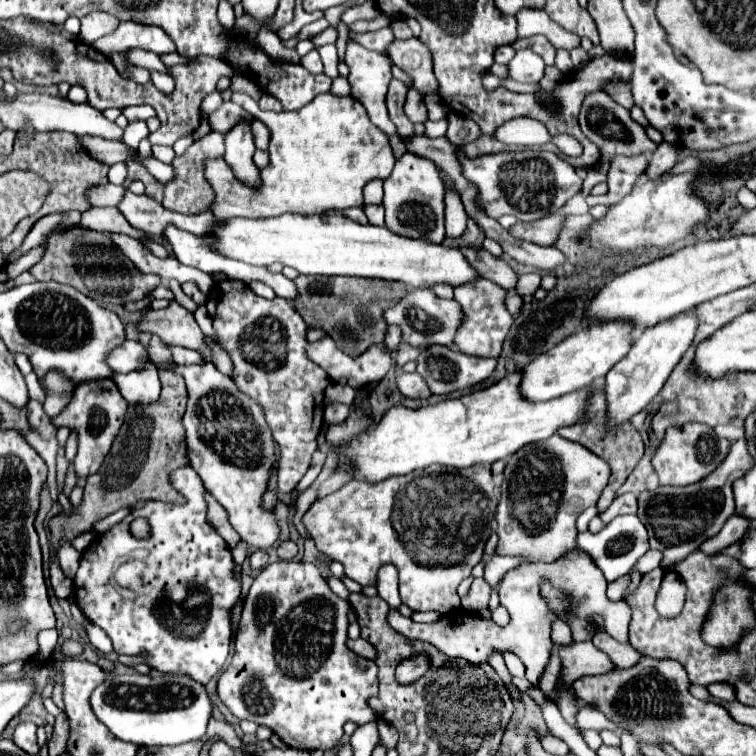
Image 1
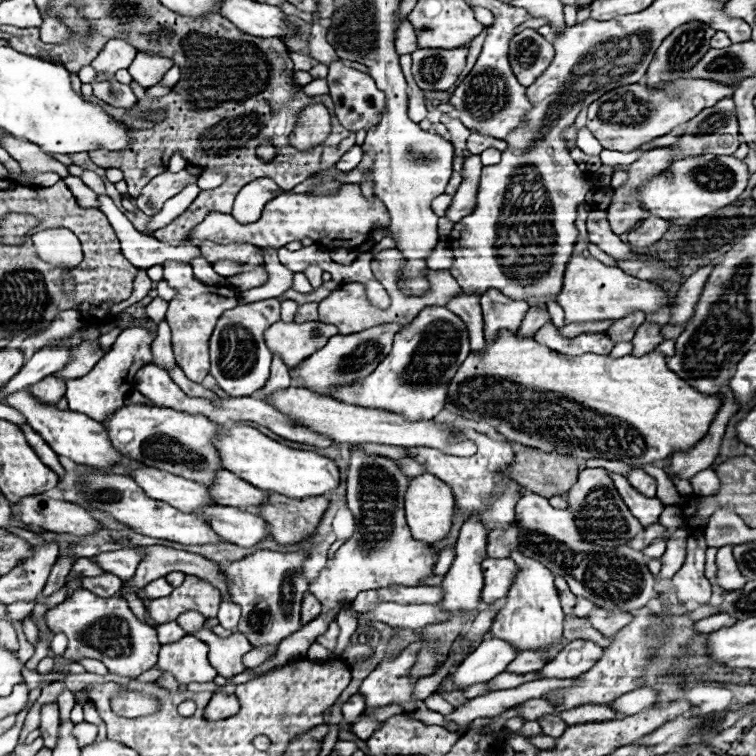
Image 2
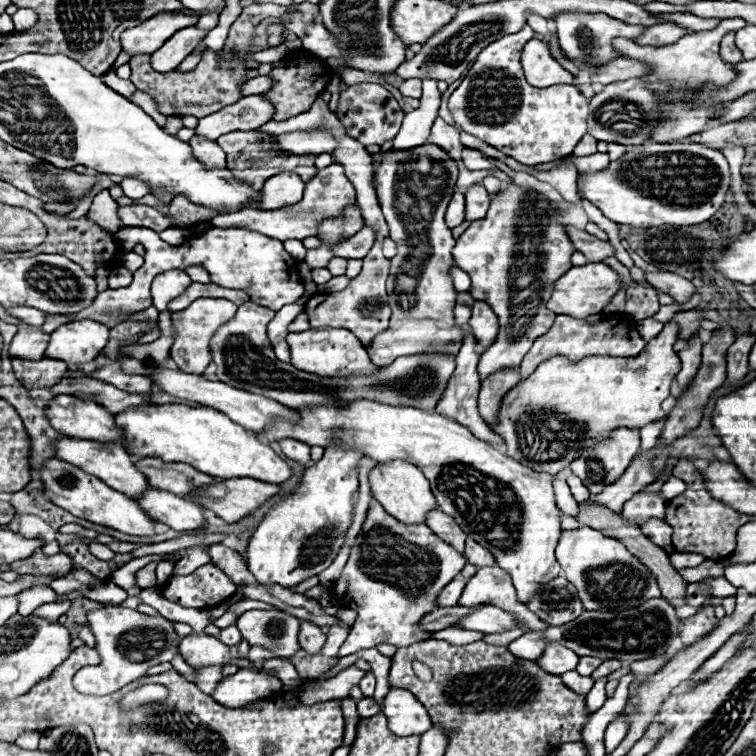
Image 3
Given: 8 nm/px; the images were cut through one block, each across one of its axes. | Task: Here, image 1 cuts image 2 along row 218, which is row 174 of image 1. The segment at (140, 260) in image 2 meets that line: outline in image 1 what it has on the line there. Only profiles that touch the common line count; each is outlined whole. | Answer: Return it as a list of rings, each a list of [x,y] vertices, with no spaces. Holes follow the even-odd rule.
[[[114,164],[114,166],[110,166],[110,172],[108,172],[108,180],[110,180],[112,184],[124,184],[126,176],[128,176],[128,168],[126,168],[126,164]]]

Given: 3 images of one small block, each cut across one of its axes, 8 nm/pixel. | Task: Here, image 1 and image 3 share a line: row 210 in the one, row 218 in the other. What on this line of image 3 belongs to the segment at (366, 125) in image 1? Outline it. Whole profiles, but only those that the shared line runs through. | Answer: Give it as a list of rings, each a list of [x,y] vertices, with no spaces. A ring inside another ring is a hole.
[[[330,164],[322,170],[318,170],[316,176],[306,182],[304,198],[298,204],[292,204],[292,206],[282,208],[282,210],[240,210],[234,214],[218,214],[216,218],[210,220],[210,224],[218,226],[218,228],[240,226],[246,230],[268,234],[270,238],[276,238],[276,240],[286,240],[286,238],[302,240],[306,236],[316,236],[318,224],[322,220],[340,218],[344,208],[350,206],[354,200],[356,200],[356,190],[354,190],[352,182],[348,182],[344,168],[340,164]]]

